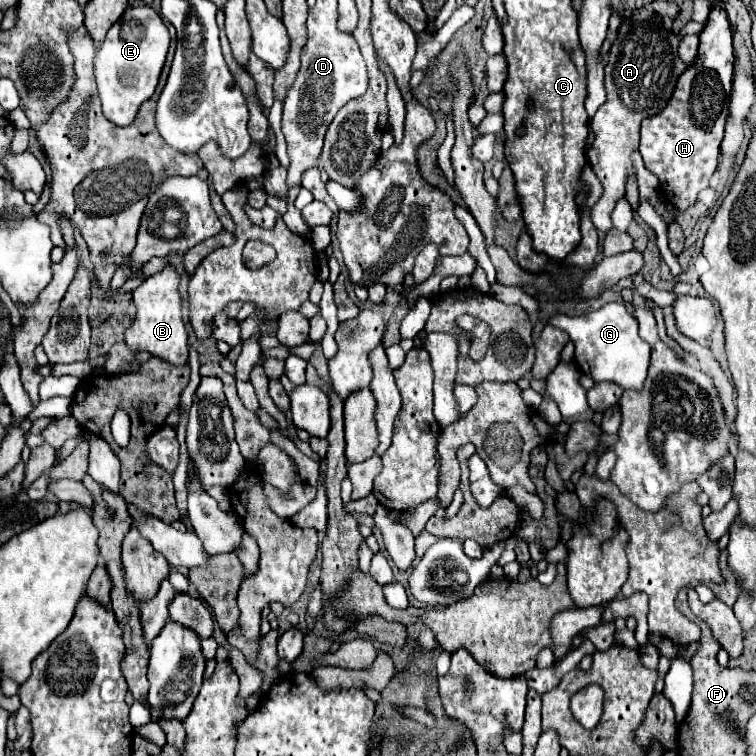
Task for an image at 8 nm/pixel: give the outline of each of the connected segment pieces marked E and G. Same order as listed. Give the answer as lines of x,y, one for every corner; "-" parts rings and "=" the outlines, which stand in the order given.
151,6
127,8
109,28
105,42
95,56
95,78
103,104
103,114
117,126
129,126
139,106
149,100
159,82
169,50
169,30
=
605,304
603,308
587,314
587,316
553,316
553,326
565,330
575,344
575,360
583,374
591,376
595,382
611,380
619,384
623,390
641,388
647,376
649,366
649,344
637,334
637,320
627,312
623,304

